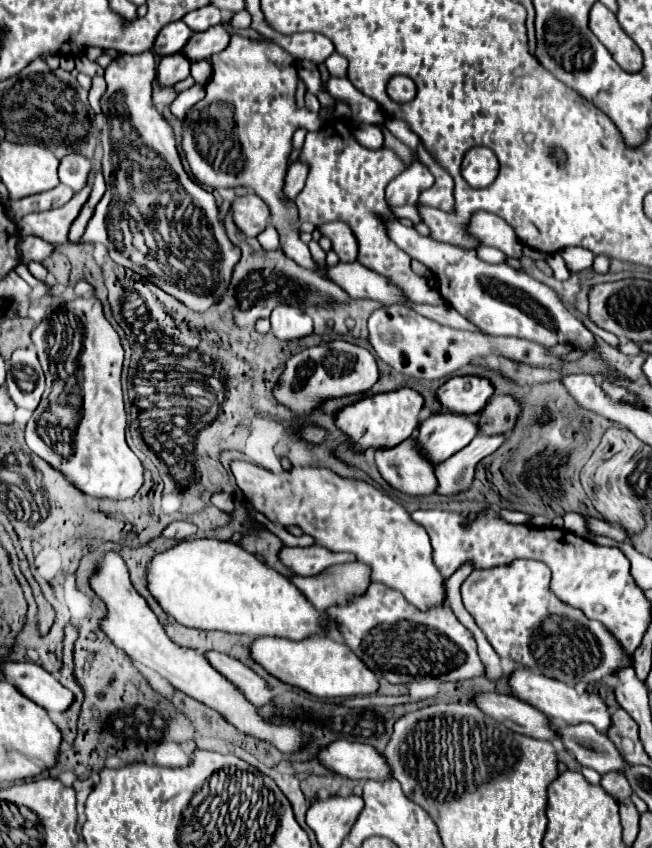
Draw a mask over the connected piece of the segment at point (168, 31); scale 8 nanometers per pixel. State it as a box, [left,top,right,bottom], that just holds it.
[154,20,194,56]

